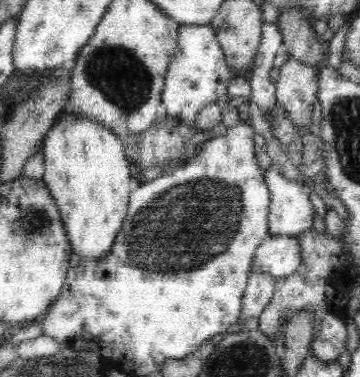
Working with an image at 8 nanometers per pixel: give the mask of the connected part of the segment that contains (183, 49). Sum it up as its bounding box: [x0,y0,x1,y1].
[161,25,237,125]

